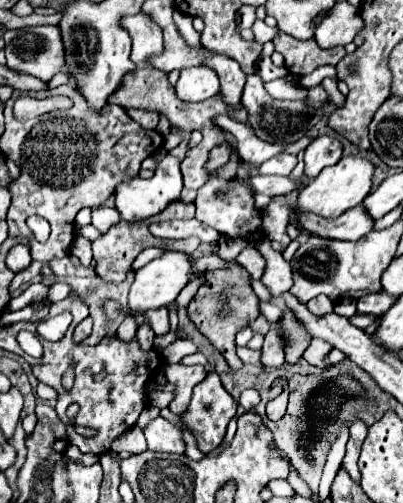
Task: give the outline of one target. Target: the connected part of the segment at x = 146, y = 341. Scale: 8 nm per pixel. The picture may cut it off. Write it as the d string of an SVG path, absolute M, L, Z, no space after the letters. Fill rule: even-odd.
M141 323L137 327L137 337L139 337L139 343L141 343L141 349L143 351L149 351L153 347L153 339L155 339L155 333L151 331L149 323Z

